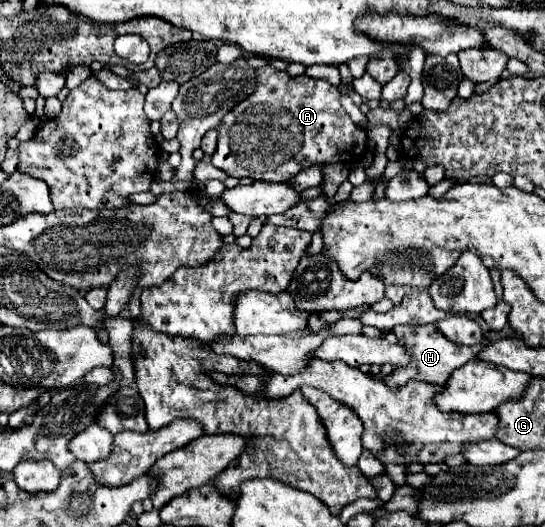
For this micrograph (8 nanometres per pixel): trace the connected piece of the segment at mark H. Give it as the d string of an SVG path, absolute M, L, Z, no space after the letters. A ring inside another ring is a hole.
M400 325L400 327L394 327L394 335L398 337L398 343L410 353L410 363L404 365L404 367L396 367L390 375L384 377L384 383L388 383L388 387L402 387L412 379L426 381L426 383L432 383L432 385L444 385L448 375L454 369L476 359L480 345L482 345L482 343L478 343L476 347L456 345L456 343L448 341L442 335L442 331L436 329L436 325Z

